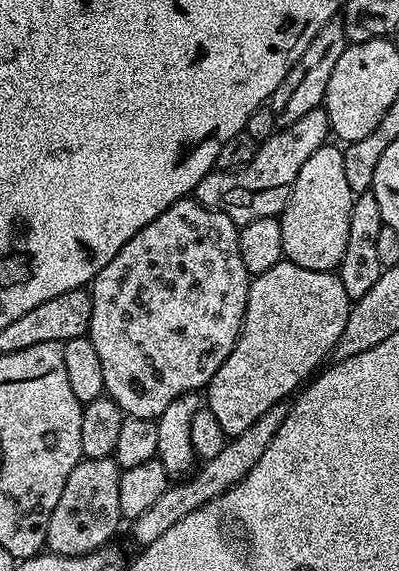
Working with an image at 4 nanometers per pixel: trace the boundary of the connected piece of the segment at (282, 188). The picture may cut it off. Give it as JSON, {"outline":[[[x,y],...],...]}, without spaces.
{"outline":[[[321,107],[313,108],[304,118],[286,128],[278,128],[269,138],[261,141],[258,152],[237,170],[212,170],[194,187],[192,196],[204,206],[221,208],[236,225],[256,222],[256,218],[278,216],[290,201],[290,190],[300,174],[300,166],[316,154],[331,139],[328,114]]]}

